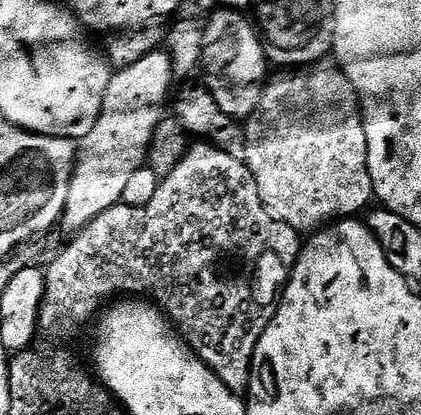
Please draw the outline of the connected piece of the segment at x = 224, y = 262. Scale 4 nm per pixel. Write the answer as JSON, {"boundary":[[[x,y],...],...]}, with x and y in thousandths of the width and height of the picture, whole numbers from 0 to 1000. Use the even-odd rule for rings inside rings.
{"boundary":[[[496,342],[454,345],[418,405],[397,424],[382,427],[371,477],[361,477],[361,487],[352,487],[340,501],[316,501],[287,489],[271,501],[247,506],[247,516],[230,520],[207,549],[197,549],[169,578],[176,581],[121,631],[119,648],[114,643],[107,648],[109,696],[100,711],[100,740],[90,745],[93,802],[121,800],[128,810],[176,810],[214,769],[221,773],[254,740],[257,728],[273,718],[354,718],[373,740],[392,749],[432,817],[461,841],[461,851],[496,887],[508,889],[513,904],[532,920],[532,930],[542,930],[542,940],[568,949],[582,947],[594,933],[594,875],[603,860],[608,824],[618,824],[618,805],[627,805],[641,769],[656,757],[670,699],[698,655],[698,634],[708,627],[722,586],[720,571],[701,549],[648,520],[622,494],[608,429],[594,417],[582,383],[542,371]]]}

